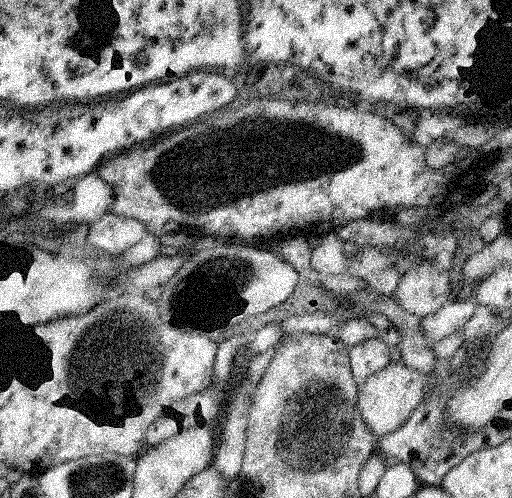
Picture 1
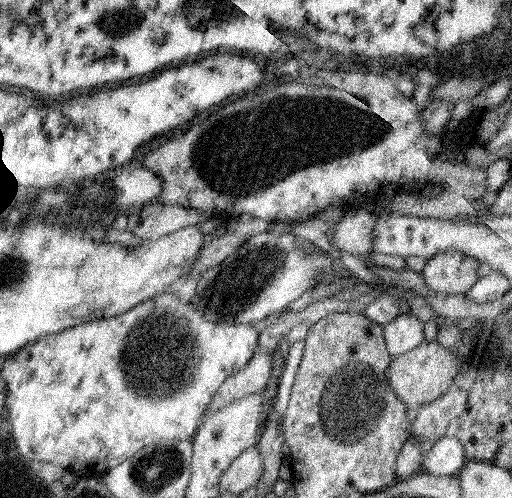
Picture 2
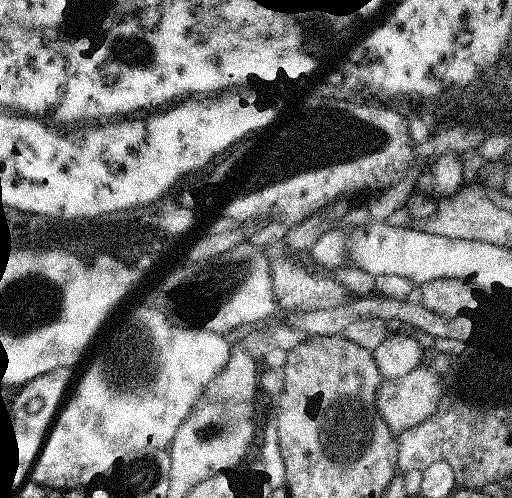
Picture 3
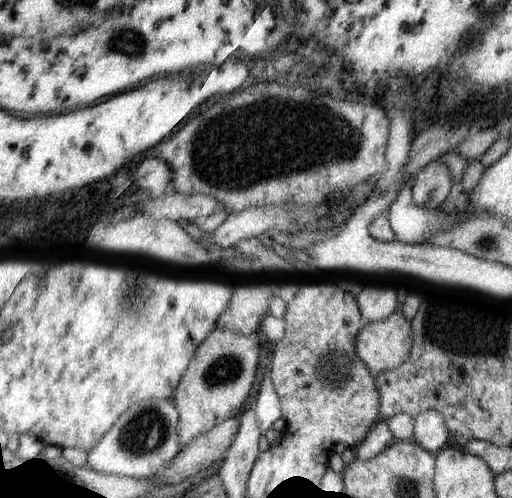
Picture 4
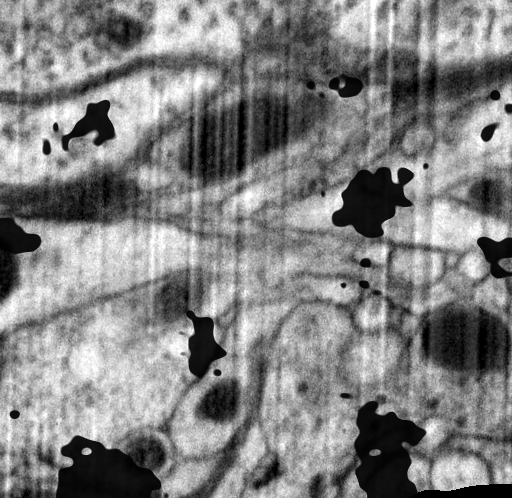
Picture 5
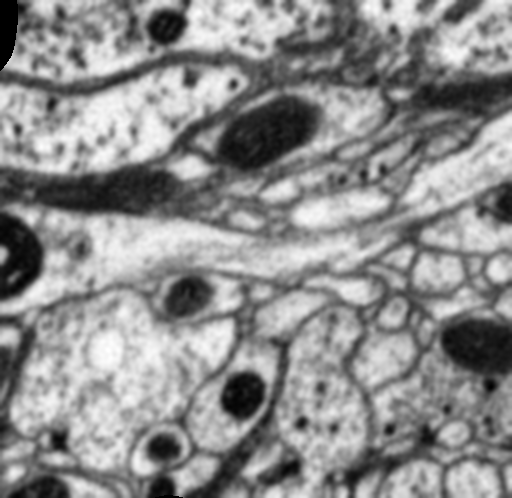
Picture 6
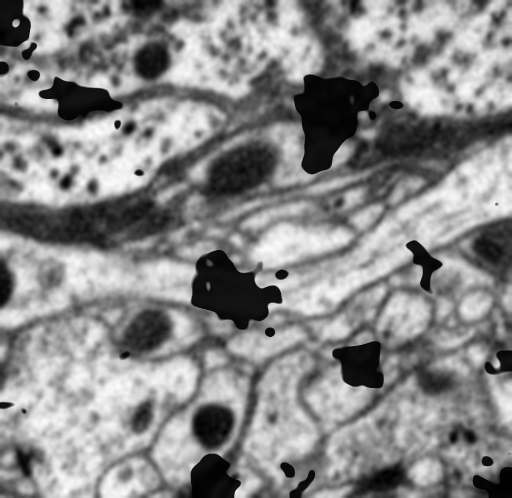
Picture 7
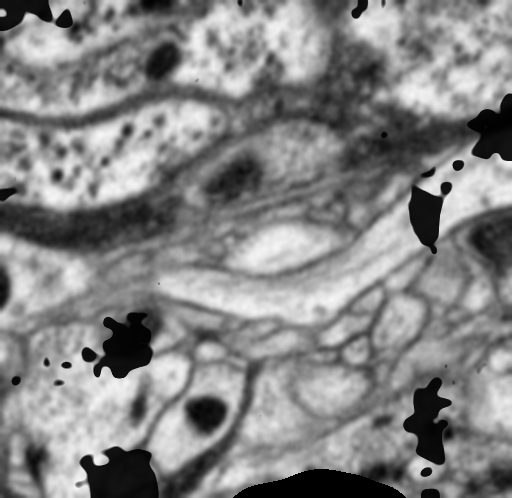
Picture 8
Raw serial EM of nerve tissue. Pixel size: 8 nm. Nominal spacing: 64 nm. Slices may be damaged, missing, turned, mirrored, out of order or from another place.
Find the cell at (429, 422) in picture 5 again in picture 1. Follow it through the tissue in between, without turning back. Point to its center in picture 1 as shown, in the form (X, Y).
(398, 482)

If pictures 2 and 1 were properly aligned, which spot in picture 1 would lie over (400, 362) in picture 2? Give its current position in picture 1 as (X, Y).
(363, 385)

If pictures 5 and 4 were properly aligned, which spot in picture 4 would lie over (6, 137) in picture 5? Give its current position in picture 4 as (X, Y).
(8, 149)

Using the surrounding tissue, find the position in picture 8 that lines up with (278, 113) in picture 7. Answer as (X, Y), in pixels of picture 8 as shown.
(278, 109)

